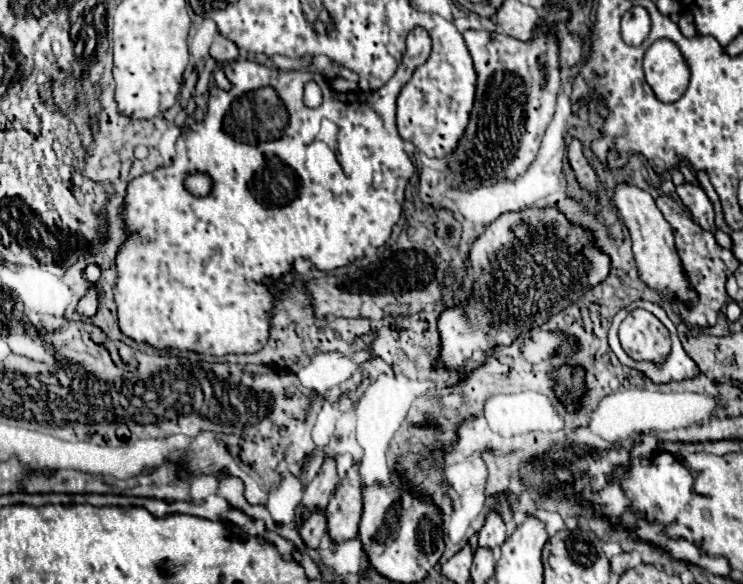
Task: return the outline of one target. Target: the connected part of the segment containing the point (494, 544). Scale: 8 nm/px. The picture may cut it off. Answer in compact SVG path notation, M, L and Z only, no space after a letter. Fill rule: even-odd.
M490 512L488 518L486 518L484 528L478 534L478 538L480 538L482 548L498 552L502 548L502 544L506 542L506 538L508 538L508 532L506 532L506 526L504 526L502 518L498 514Z

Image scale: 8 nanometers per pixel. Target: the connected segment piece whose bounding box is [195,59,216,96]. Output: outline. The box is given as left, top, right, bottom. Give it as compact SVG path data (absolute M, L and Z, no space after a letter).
M208 59L205 63L204 69L199 72L195 86L196 96L202 95L208 90L208 84L215 66L216 62L213 59Z

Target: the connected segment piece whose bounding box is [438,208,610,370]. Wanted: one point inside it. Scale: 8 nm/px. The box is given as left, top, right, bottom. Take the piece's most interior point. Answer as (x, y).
(527, 266)

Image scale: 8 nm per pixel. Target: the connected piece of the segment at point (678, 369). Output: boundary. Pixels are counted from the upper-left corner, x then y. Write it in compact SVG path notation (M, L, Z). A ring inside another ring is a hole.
M636 300L632 304L628 304L626 308L622 308L614 320L612 320L612 326L610 326L610 332L608 332L608 344L612 348L612 352L618 356L618 360L630 368L636 368L640 372L644 372L648 378L652 378L654 382L670 382L670 380L684 380L684 378L692 378L698 374L698 368L696 364L690 360L690 356L684 352L680 340L678 340L678 334L676 334L676 326L670 322L670 318L666 316L666 312L658 306L658 304L652 304L652 302L646 302L646 300ZM634 308L644 308L644 310L650 310L654 316L658 316L658 320L670 330L670 338L672 338L672 352L666 356L666 360L662 364L654 364L654 362L636 362L632 360L628 354L624 354L622 346L620 346L620 340L618 340L618 326L620 322L628 316L630 310Z

